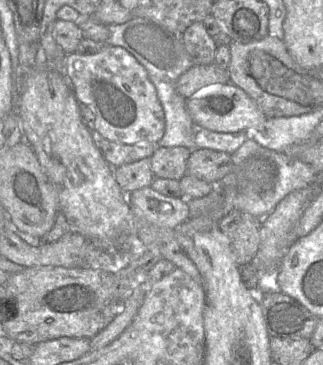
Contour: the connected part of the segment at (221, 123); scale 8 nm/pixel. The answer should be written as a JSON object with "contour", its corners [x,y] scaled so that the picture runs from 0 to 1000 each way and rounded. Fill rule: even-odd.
{"contour":[[[718,227],[669,230],[610,252],[579,271],[576,290],[610,353],[693,364],[793,356],[799,348],[814,348],[830,329],[765,255]]]}

